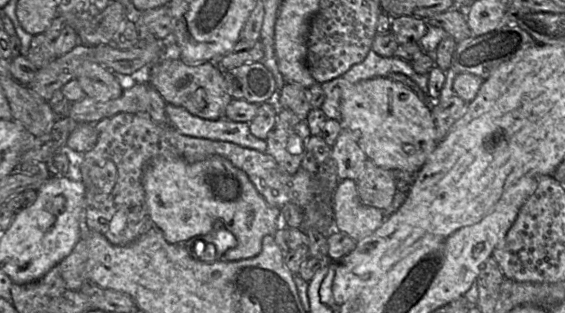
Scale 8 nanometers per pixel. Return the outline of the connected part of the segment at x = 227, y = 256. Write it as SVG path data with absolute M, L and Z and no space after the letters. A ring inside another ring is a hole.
M213 155L195 163L189 163L178 157L156 157L146 166L142 184L153 224L162 231L167 242L184 244L191 239L211 235L218 227L224 227L233 233L237 245L224 252L222 260L239 261L257 256L262 250L263 237L274 235L281 226L281 209L268 205L248 175L220 155Z

